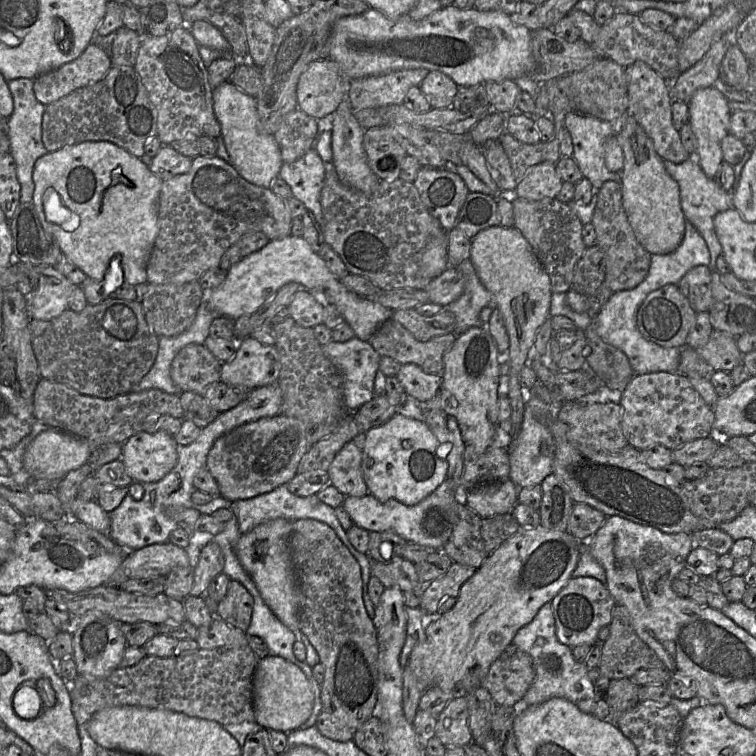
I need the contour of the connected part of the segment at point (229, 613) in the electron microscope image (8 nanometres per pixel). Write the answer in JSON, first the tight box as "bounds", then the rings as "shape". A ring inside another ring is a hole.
{"bounds":[215,580,253,632],"shape":[[[231,580],[226,595],[216,607],[215,616],[245,632],[251,622],[253,605],[249,591],[240,582]]]}

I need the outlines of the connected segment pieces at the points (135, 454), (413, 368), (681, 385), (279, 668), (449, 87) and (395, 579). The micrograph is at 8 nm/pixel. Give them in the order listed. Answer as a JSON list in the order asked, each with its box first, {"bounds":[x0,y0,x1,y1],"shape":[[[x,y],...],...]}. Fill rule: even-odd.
[{"bounds":[121,431,177,482],"shape":[[[166,431],[140,432],[123,443],[121,460],[133,482],[157,482],[176,465],[177,447]]]},{"bounds":[396,364,441,403],"shape":[[[402,364],[396,378],[405,393],[419,403],[434,398],[441,386],[441,376],[426,374],[415,364]]]},{"bounds":[619,372,714,450],"shape":[[[653,372],[642,375],[634,374],[624,391],[619,405],[621,406],[621,426],[629,445],[638,450],[662,445],[675,450],[687,442],[706,438],[714,432],[714,412],[694,389],[689,378],[682,373]]]},{"bounds":[253,656,314,733],"shape":[[[266,656],[258,661],[253,676],[253,709],[255,721],[267,730],[290,733],[299,729],[310,717],[314,693],[303,671],[279,656]]]},{"bounds":[419,71,458,109],"shape":[[[429,71],[419,88],[432,109],[449,108],[457,94],[458,85],[439,71]]]},{"bounds":[369,557,421,592],"shape":[[[369,557],[371,575],[378,578],[385,588],[399,587],[402,592],[409,591],[421,582],[412,562],[393,557],[391,562],[383,563]]]}]

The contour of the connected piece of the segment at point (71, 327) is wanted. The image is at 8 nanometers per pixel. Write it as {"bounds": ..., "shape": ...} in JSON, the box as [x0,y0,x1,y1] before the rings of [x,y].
{"bounds":[31,298,159,399],"shape":[[[109,298],[97,305],[87,306],[80,312],[70,309],[49,320],[31,319],[32,347],[41,377],[66,384],[81,394],[103,399],[129,393],[134,385],[152,368],[159,347],[159,337],[145,319],[142,303]]]}

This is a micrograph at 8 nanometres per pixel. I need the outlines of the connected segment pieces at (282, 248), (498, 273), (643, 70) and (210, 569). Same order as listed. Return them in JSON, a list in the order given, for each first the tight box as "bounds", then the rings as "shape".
[{"bounds":[206,235,393,341],"shape":[[[293,235],[270,240],[262,249],[235,263],[227,271],[224,282],[206,294],[207,305],[216,315],[236,320],[243,315],[255,313],[290,282],[301,284],[325,307],[328,303],[334,305],[353,329],[355,337],[362,341],[369,341],[383,323],[392,319],[393,310],[346,289],[307,241],[303,237]]]},{"bounds":[469,226,551,437],"shape":[[[494,226],[480,231],[471,239],[469,258],[476,274],[491,294],[493,304],[503,317],[509,336],[509,390],[508,398],[511,404],[510,421],[513,437],[519,431],[524,417],[524,400],[519,375],[526,365],[530,348],[534,345],[535,337],[540,326],[550,316],[551,282],[550,278],[535,255],[532,247],[513,227]]]},{"bounds":[625,61,690,164],"shape":[[[636,61],[625,68],[628,84],[628,107],[626,114],[632,116],[652,140],[655,151],[665,161],[679,164],[690,158],[684,148],[679,132],[672,123],[669,87],[656,71],[643,61]]]},{"bounds":[191,541,224,597],"shape":[[[211,541],[206,544],[199,555],[199,560],[194,568],[193,587],[191,596],[206,597],[206,589],[210,582],[223,572],[224,557],[220,546]]]}]

